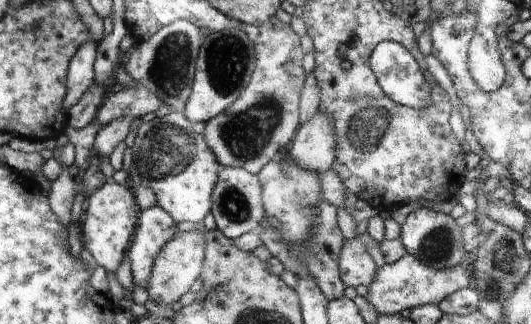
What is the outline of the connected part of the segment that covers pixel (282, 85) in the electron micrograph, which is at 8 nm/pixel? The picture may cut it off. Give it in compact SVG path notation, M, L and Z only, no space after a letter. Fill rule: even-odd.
M272 16L258 26L258 36L254 38L256 68L250 84L242 96L220 116L204 126L204 136L214 148L218 160L224 168L244 168L250 174L258 174L272 158L274 152L282 150L298 130L298 92L304 86L304 68L300 68L302 50L296 34L288 24Z

